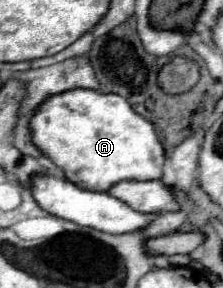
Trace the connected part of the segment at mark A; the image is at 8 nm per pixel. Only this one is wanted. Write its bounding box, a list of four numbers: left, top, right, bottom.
[29,89,165,191]

